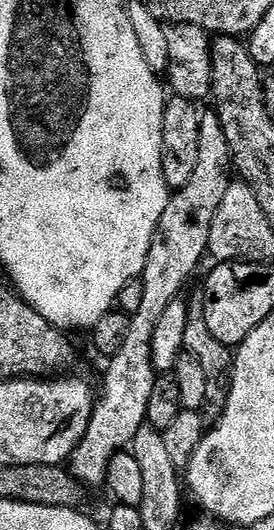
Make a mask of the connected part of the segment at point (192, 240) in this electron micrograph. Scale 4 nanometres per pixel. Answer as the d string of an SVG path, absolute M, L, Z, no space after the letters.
M205 110L201 114L198 129L198 165L194 168L194 177L190 177L190 181L186 181L186 185L179 187L169 198L166 213L162 213L162 221L158 221L142 276L142 306L138 313L131 316L130 334L122 349L118 349L118 353L107 360L104 388L98 391L90 425L86 425L86 433L70 460L72 476L85 488L105 486L106 469L110 461L118 452L131 445L135 435L146 424L150 393L154 393L158 378L152 360L154 325L158 325L170 301L181 298L180 290L187 285L196 266L206 259L214 213L218 213L218 205L222 205L222 197L226 197L226 189L230 189L232 182L234 168L230 145L226 145L226 133L222 133L222 125L215 110Z

